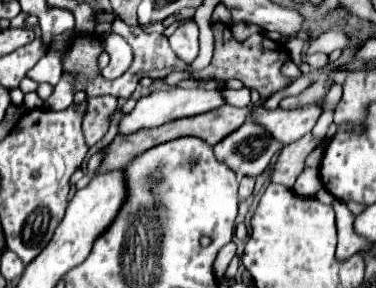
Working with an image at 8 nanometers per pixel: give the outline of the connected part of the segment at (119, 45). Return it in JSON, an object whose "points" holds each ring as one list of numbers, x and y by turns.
{"points":[[98,26,96,32,100,32,106,40,106,52,110,56,110,62,108,66,102,70,102,76,108,78,108,80,114,80,118,76,122,76,130,64,132,64,132,48,124,42,124,38,116,36,116,34,110,34,110,26]]}

